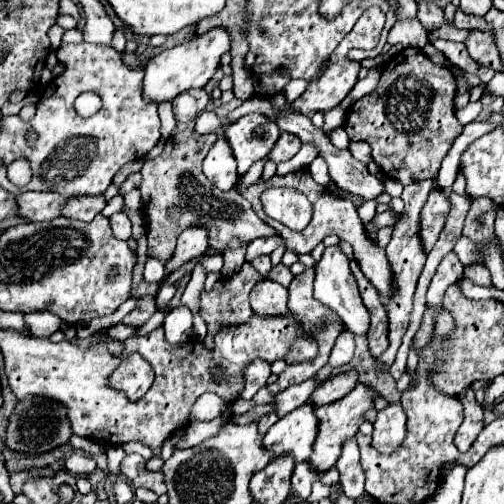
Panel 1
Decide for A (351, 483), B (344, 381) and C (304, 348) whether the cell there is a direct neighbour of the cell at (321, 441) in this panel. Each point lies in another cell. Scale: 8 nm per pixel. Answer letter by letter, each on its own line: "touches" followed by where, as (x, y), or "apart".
A: touches (340, 448)
B: touches (337, 400)
C: apart

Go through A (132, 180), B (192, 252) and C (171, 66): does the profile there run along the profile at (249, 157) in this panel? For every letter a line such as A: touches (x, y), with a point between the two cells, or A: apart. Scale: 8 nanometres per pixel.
A: apart
B: apart
C: apart

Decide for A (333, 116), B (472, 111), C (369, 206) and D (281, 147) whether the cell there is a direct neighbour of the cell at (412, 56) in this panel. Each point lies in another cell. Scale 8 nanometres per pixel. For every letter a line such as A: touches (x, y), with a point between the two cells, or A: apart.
A: touches (346, 119)
B: touches (457, 119)
C: apart
D: apart

